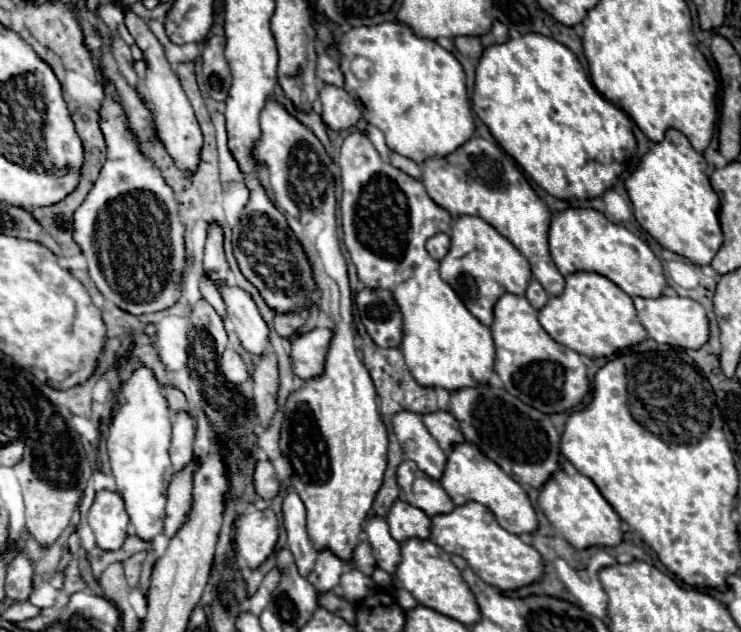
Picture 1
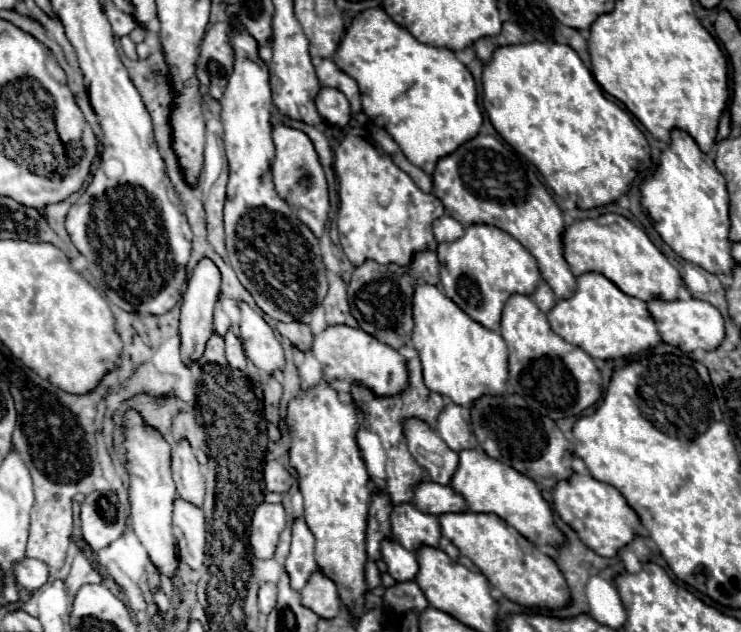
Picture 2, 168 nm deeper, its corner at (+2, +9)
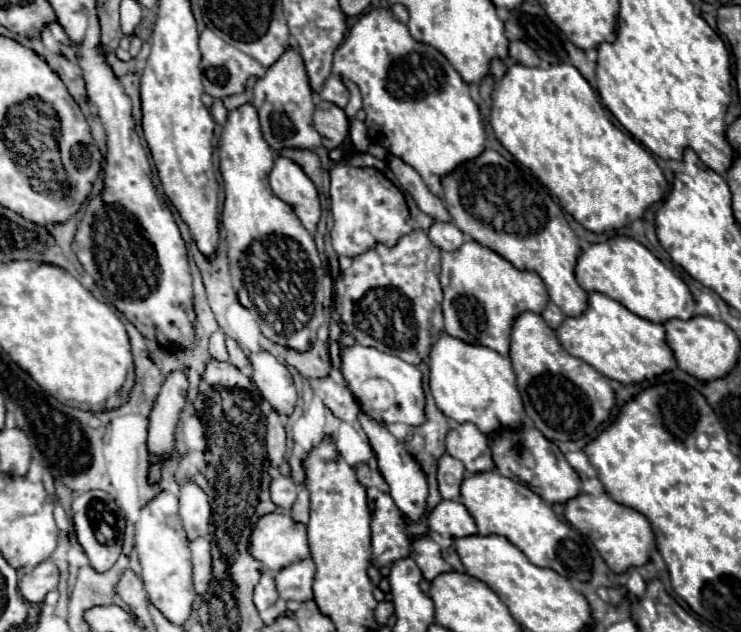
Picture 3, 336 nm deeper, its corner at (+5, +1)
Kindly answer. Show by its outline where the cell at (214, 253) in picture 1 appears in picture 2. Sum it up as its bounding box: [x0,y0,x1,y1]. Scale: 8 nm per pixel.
[179,258,221,364]

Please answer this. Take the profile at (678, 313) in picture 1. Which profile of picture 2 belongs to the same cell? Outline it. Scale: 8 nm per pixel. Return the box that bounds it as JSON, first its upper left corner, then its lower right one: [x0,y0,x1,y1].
[647,298,725,352]

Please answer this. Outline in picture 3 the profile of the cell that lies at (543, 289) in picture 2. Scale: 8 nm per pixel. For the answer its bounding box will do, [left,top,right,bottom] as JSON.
[542,302,564,328]

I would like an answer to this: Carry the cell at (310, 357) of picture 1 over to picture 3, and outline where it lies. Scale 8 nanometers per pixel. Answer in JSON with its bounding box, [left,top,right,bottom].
[340,344,424,426]

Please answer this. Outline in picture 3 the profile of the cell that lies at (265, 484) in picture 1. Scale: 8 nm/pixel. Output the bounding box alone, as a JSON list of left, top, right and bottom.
[270,476,298,508]

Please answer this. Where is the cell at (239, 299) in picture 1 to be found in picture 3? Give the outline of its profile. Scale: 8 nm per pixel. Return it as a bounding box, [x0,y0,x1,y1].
[248,350,296,414]

